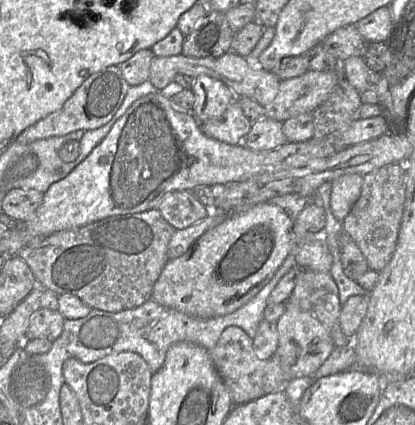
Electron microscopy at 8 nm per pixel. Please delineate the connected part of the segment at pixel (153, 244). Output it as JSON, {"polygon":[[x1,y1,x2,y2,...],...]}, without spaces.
{"polygon":[[151,209,54,233,37,247,21,249,16,256,30,267,43,289,77,296,91,309,120,312,151,299,154,285,169,261,167,249,175,231,157,209]]}

